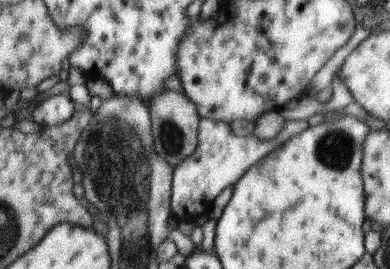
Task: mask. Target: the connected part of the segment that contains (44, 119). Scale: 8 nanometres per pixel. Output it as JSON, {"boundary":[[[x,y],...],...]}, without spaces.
{"boundary":[[[54,95],[43,99],[32,110],[31,119],[41,127],[60,125],[72,117],[73,103],[66,95]]]}

